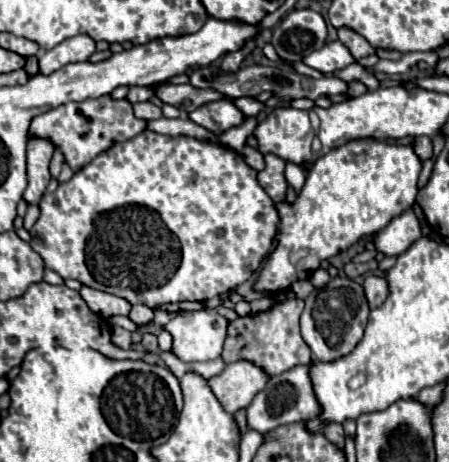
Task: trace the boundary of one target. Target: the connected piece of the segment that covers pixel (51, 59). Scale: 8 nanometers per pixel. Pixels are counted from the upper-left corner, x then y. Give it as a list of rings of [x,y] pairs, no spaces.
[[[76,35],[70,37],[62,43],[58,43],[54,49],[50,51],[42,51],[38,53],[38,61],[40,61],[40,71],[44,75],[50,75],[54,71],[58,71],[60,67],[68,65],[68,63],[76,63],[76,61],[88,61],[88,57],[96,51],[94,39],[86,37],[86,35]]]

